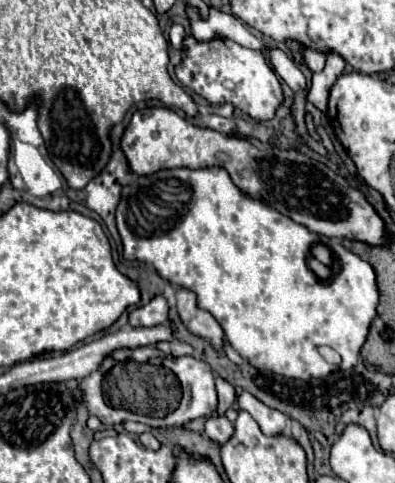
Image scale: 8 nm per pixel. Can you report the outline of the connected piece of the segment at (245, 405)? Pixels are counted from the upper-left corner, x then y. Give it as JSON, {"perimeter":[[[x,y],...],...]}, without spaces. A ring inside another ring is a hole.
{"perimeter":[[[243,391],[237,399],[239,403],[239,409],[247,411],[261,427],[261,431],[269,437],[273,435],[281,435],[281,433],[287,433],[287,415],[283,415],[281,411],[275,411],[271,407],[267,407],[265,403],[261,403],[259,399],[255,399],[251,393]]]}

